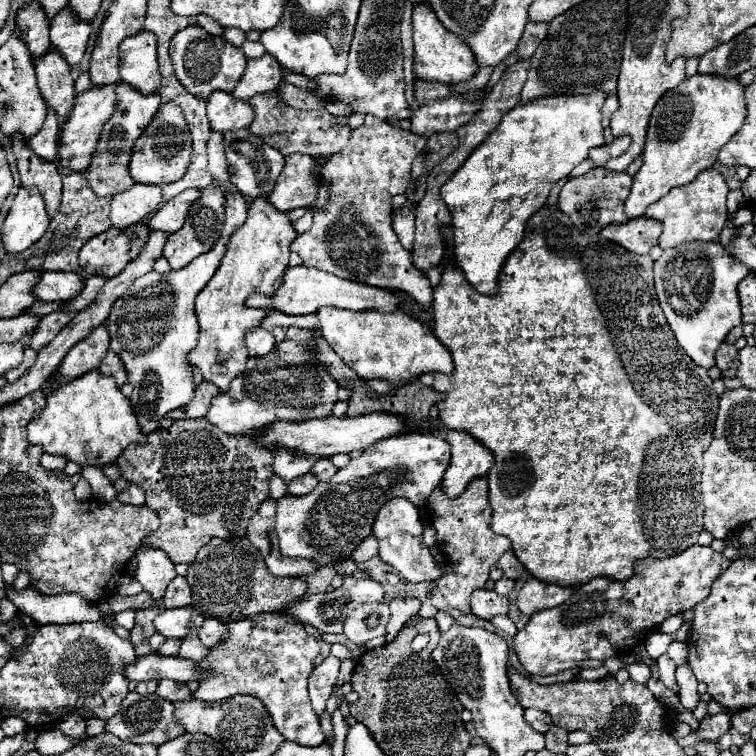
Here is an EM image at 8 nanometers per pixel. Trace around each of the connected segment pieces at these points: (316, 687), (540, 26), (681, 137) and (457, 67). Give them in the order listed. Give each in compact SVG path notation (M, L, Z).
M333 655L325 657L323 663L317 665L309 675L309 697L317 717L325 713L325 703L331 697L331 689L337 681L337 675L339 675L339 659Z
M529 21L525 31L523 31L523 37L517 45L517 53L519 53L519 59L525 59L525 57L531 57L535 53L535 49L539 47L539 43L545 39L547 35L547 29L549 29L549 23L535 23L535 21Z
M697 73L681 81L677 89L665 93L651 113L643 165L633 177L631 195L625 201L627 217L633 219L643 215L645 209L665 197L671 187L687 185L703 169L713 167L719 149L741 129L745 121L745 85L737 77L727 79Z
M427 3L413 7L413 45L415 45L413 73L417 79L453 85L469 81L477 73L477 61L473 61L473 53L469 53L469 47L459 37L453 37L453 33L449 33L449 29L445 29L437 21L437 15Z

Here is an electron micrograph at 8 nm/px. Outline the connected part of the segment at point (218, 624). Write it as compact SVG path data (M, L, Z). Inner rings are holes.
M205 619L203 627L199 629L199 639L205 647L213 647L219 645L219 641L225 641L225 637L229 637L229 625L225 625L223 621L217 619Z

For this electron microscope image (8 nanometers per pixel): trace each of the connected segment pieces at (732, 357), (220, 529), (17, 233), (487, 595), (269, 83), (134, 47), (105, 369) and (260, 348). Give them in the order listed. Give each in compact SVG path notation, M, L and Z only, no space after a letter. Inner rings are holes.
M723 343L719 349L717 349L717 355L715 355L715 365L725 371L725 369L737 369L739 367L739 357L737 357L737 349L735 345L729 345L729 343Z
M183 419L183 421L175 421L169 429L157 429L153 433L147 435L147 441L143 443L137 443L137 445L129 445L129 449L125 449L125 453L121 453L121 457L117 457L117 467L121 469L121 477L125 477L127 481L139 485L145 495L147 495L147 505L159 513L161 517L161 525L157 531L153 531L145 541L143 545L153 545L155 549L163 549L171 559L173 563L191 563L197 555L197 551L207 545L213 537L221 537L221 539L233 539L233 537L243 537L245 535L245 529L247 529L247 521L249 517L259 509L259 505L269 497L269 477L273 475L273 455L269 449L257 445L257 441L253 441L251 435L237 435L237 437L229 437L227 433L221 433L221 429L213 427L213 425L207 425L203 419Z
M19 187L3 223L3 249L21 253L39 241L47 227L49 217L39 191L33 187Z
M477 589L471 595L471 611L483 621L491 621L497 615L509 613L509 599L489 589Z
M263 55L259 59L249 59L247 69L233 91L233 97L247 101L257 93L273 91L279 83L281 83L281 65L275 61L275 57Z
M139 31L137 35L121 43L121 81L131 85L143 95L157 93L161 87L161 71L157 63L157 39L149 31Z
M109 351L99 367L101 373L105 375L113 375L117 379L117 385L123 385L127 381L127 373L125 373L125 365L121 365L121 357L117 357L113 351Z
M257 327L245 333L245 345L247 345L249 357L263 357L265 353L269 353L275 347L275 341L269 331Z

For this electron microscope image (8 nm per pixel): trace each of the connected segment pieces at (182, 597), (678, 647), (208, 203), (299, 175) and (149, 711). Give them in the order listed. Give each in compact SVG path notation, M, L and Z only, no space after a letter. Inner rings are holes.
M177 575L169 587L167 587L167 593L163 597L163 605L167 609L173 609L173 607L183 607L183 605L189 605L191 603L191 589L185 581L185 577Z
M673 641L667 649L667 655L677 663L677 665L683 665L687 663L687 643L685 641Z
M209 185L209 187L201 189L201 197L191 205L185 225L177 233L173 233L165 245L163 255L167 257L167 261L171 263L173 269L183 269L183 265L189 265L195 257L199 257L201 253L207 253L217 243L217 239L221 237L223 221L225 221L223 197L225 195L217 185Z
M285 157L285 169L277 179L273 193L269 195L269 201L281 211L295 207L313 207L321 179L321 173L313 171L315 167L317 161L313 157Z
M129 693L125 697L125 701L121 703L121 709L117 715L113 715L107 721L107 731L117 735L121 741L129 741L129 743L153 743L153 745L161 745L169 739L179 737L181 733L185 733L185 729L181 729L181 725L177 725L177 721L173 721L173 703L165 701L157 695L149 695L149 697L141 697L139 693Z

